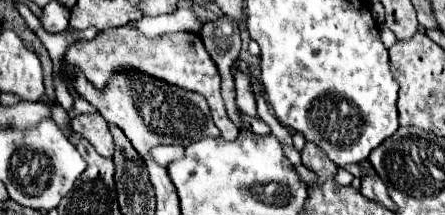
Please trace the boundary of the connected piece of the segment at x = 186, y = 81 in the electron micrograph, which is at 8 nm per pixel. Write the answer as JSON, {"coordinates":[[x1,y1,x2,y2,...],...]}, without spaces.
{"coordinates":[[131,26,99,32,93,40,79,40,67,48,63,56,61,74,71,84,79,72,99,90,103,90,109,84,109,80,119,72,141,72,157,80,163,80,167,84,179,86,183,90,203,94,209,102,215,126,221,130,221,136,225,140,235,140,239,134,239,130,231,124,225,112,225,104,221,98,221,78,219,78,217,66,207,54,203,40,193,32,175,32,175,34,163,34,157,38,145,38]]}

